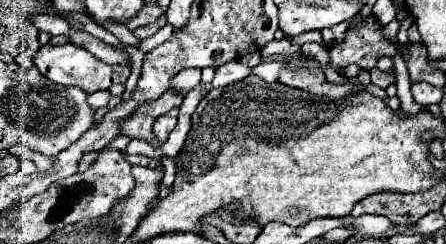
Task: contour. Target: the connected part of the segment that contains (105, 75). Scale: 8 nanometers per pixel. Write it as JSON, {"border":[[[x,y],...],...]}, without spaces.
{"border":[[[46,44],[46,46],[42,46],[38,50],[38,54],[34,56],[34,64],[52,82],[62,84],[62,86],[76,86],[76,88],[82,88],[88,94],[98,92],[98,90],[108,90],[112,84],[124,84],[130,76],[130,66],[106,64],[106,62],[98,60],[96,56],[92,56],[88,50],[76,48],[74,44],[62,44],[62,46]]]}

